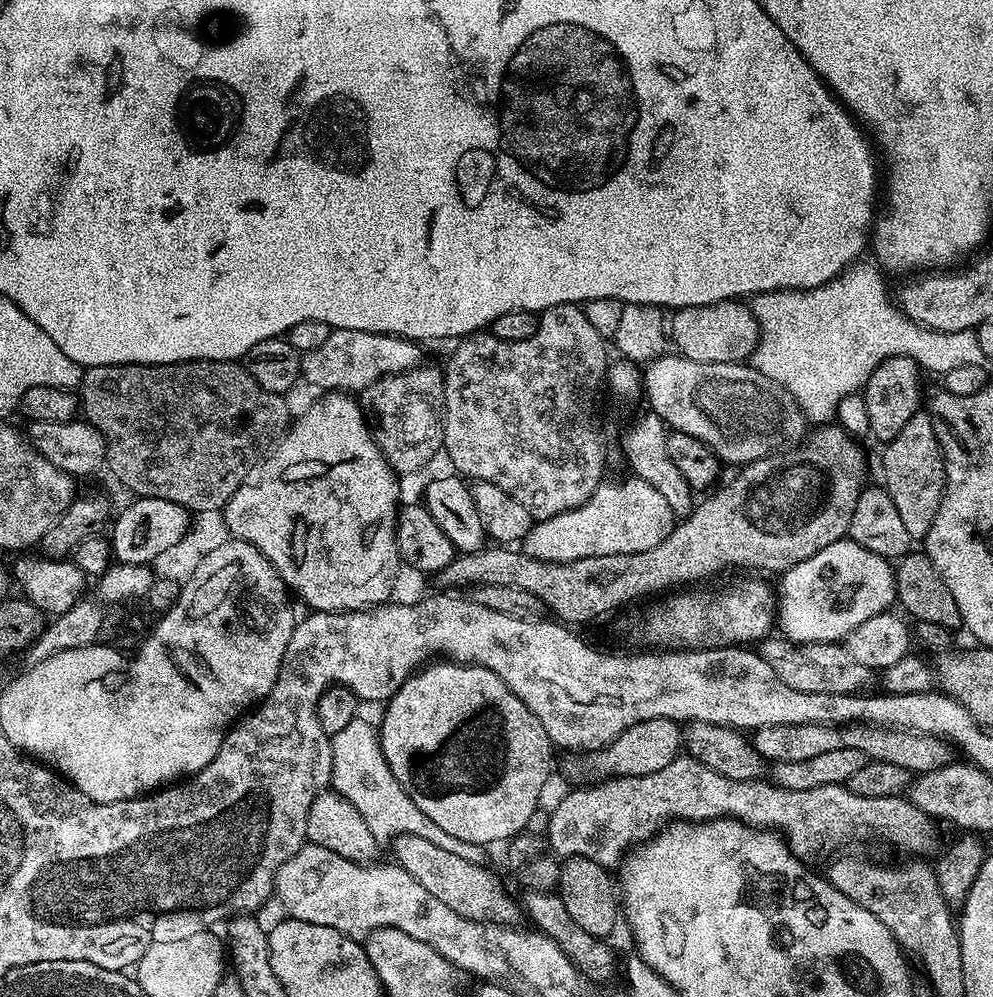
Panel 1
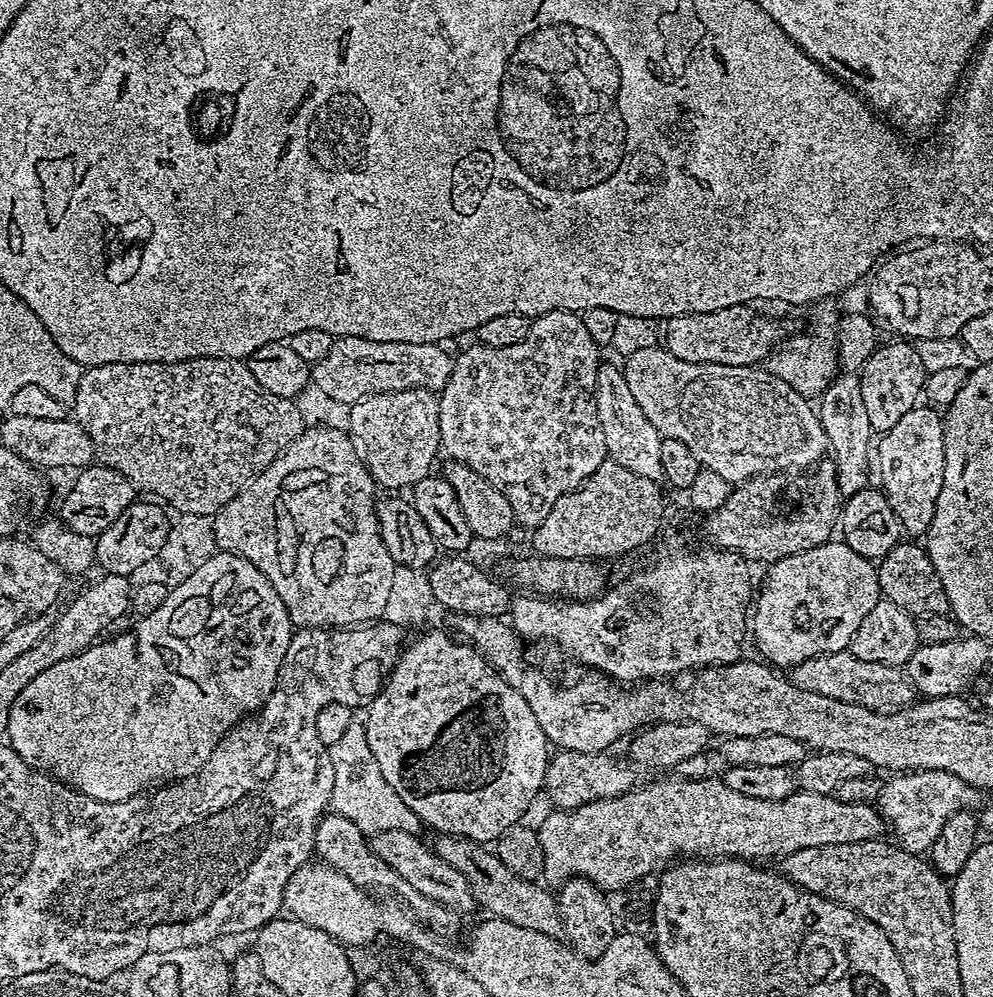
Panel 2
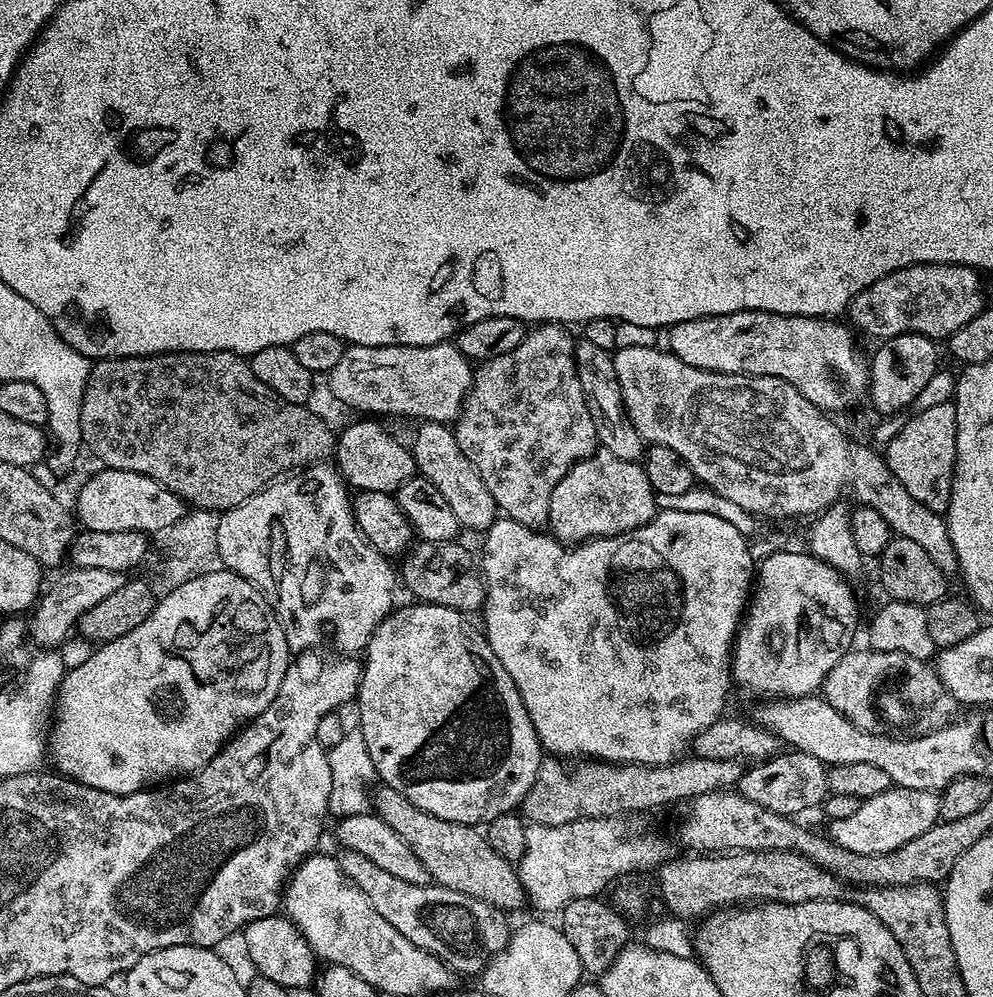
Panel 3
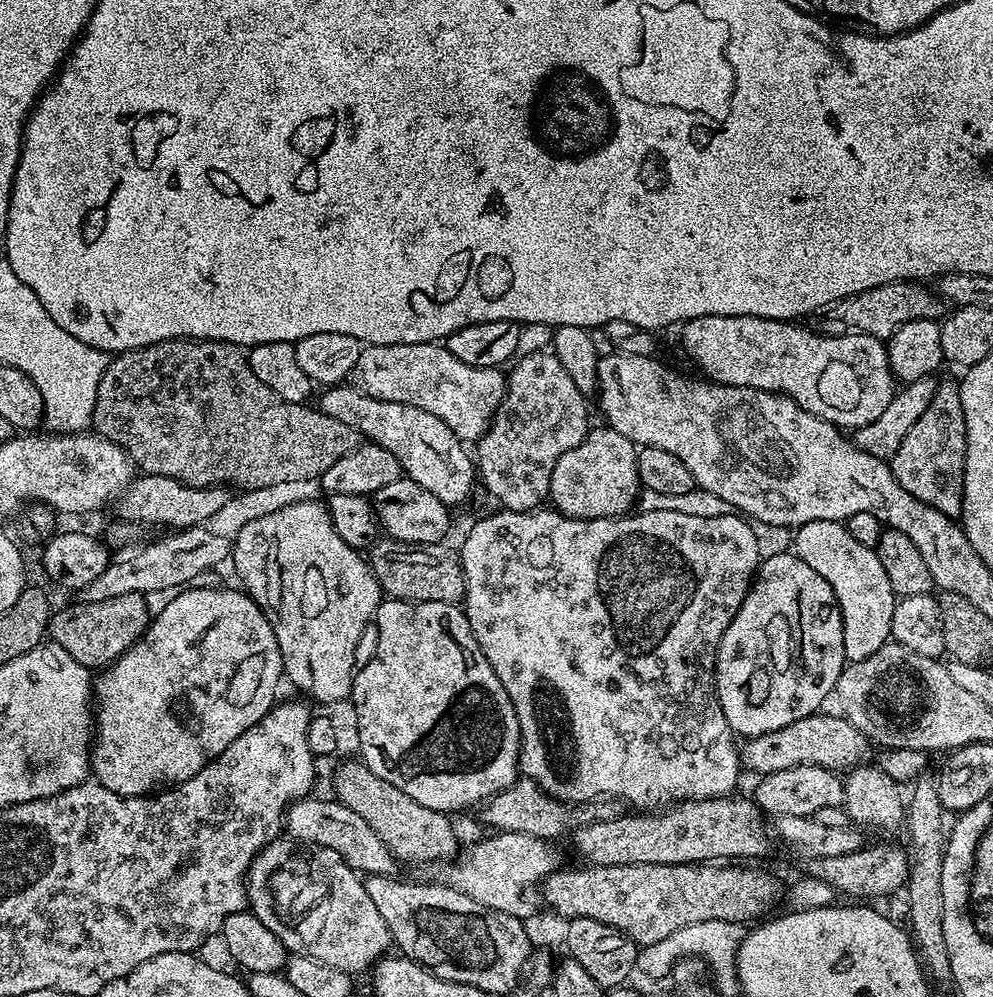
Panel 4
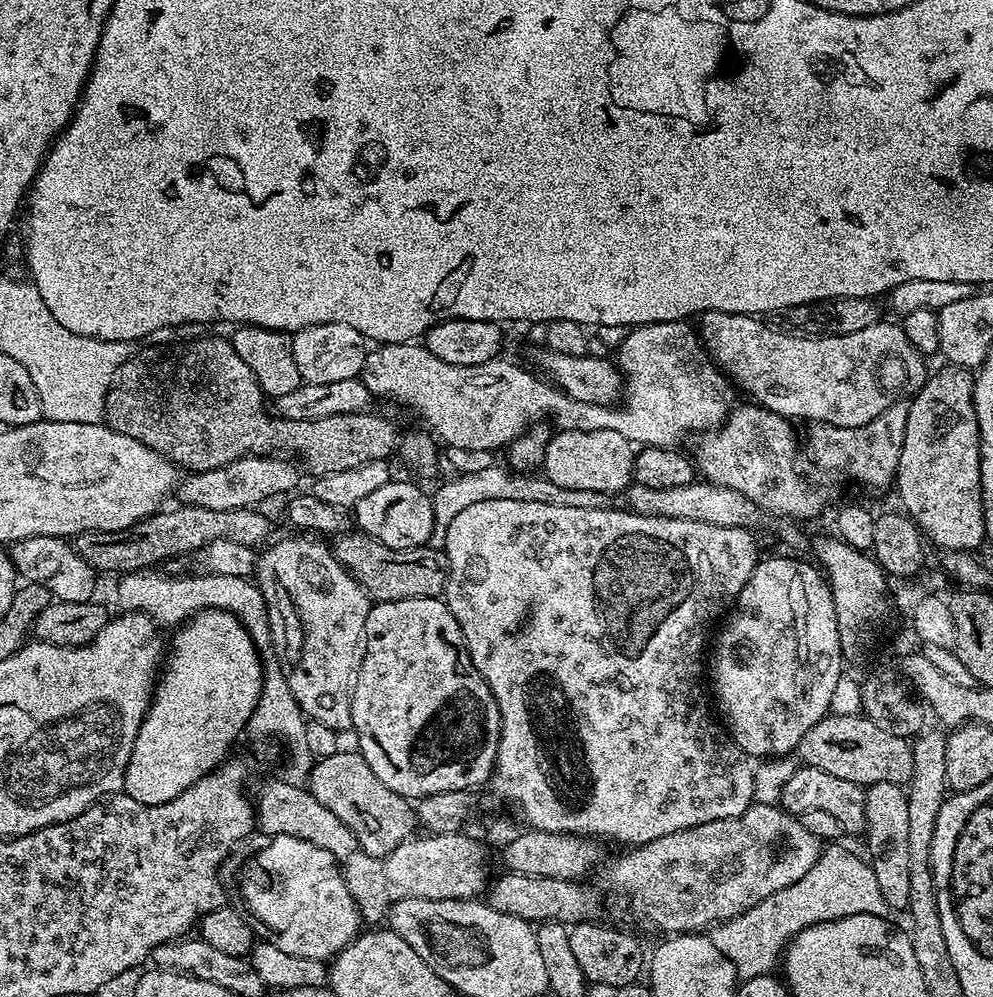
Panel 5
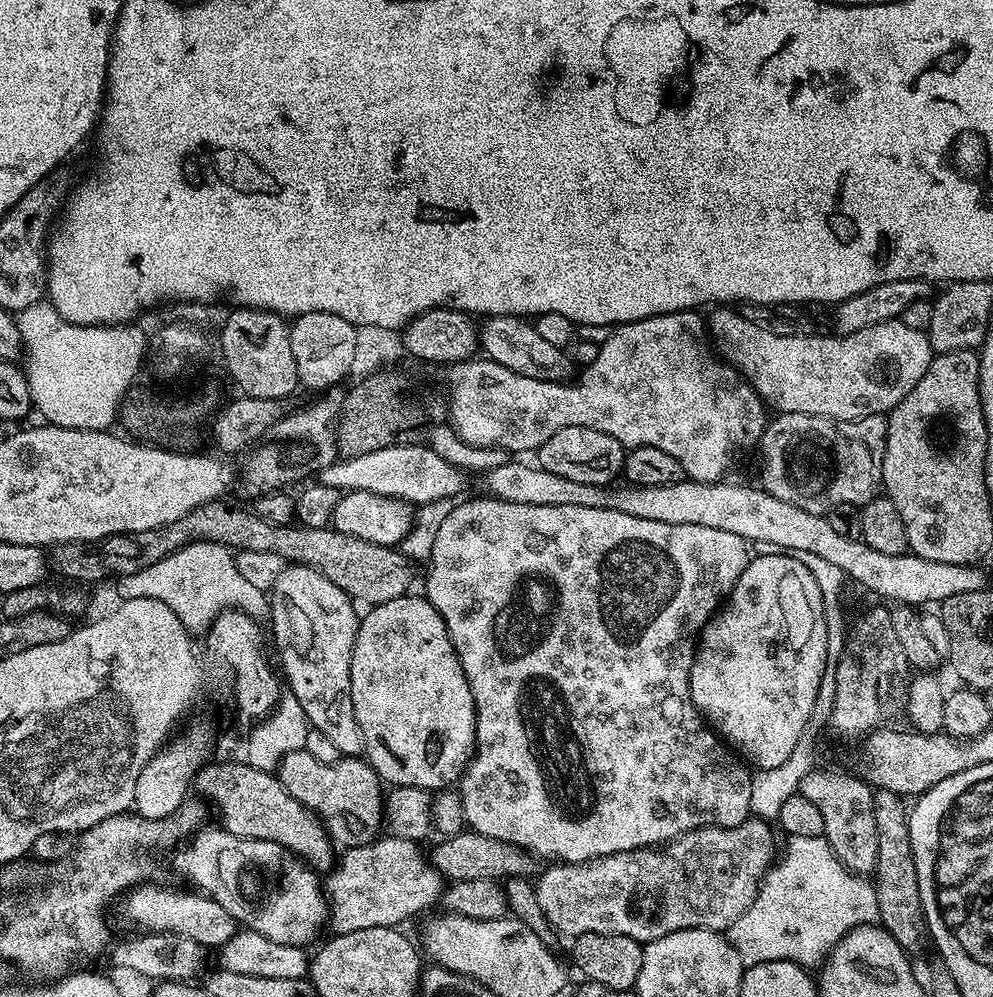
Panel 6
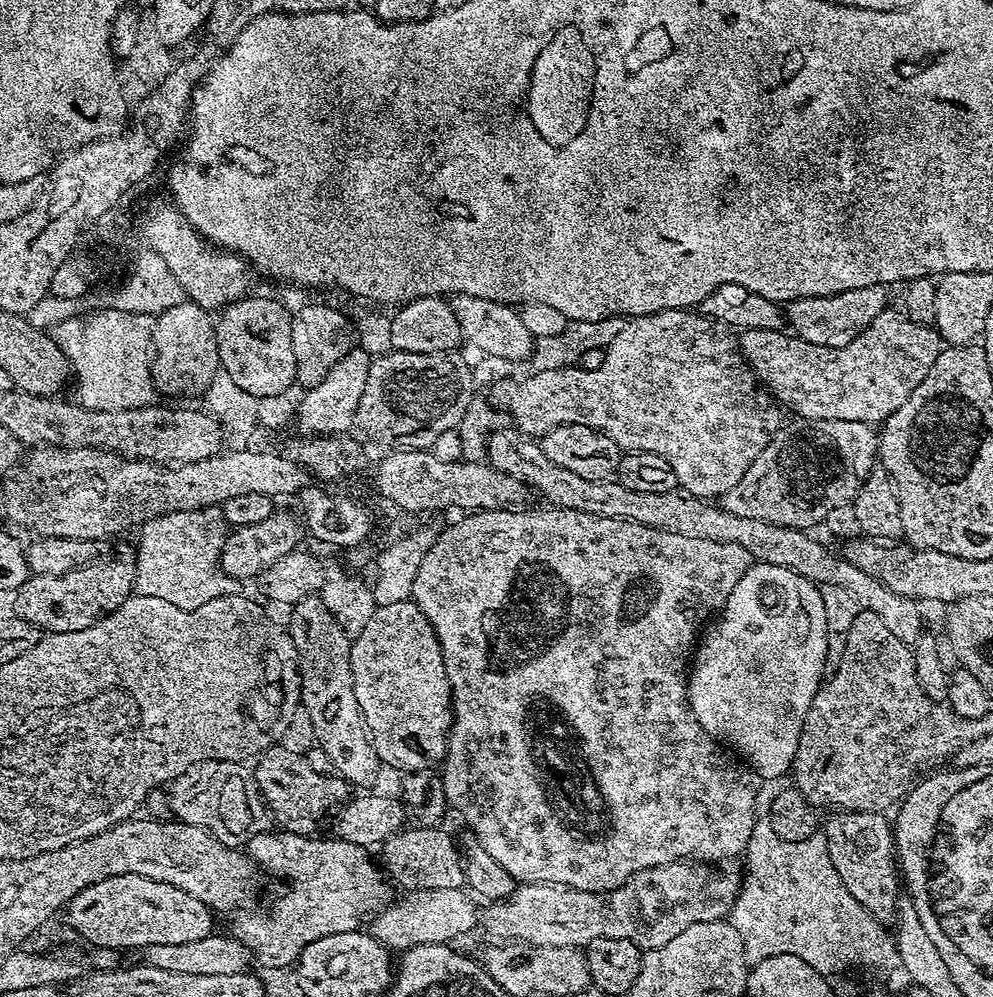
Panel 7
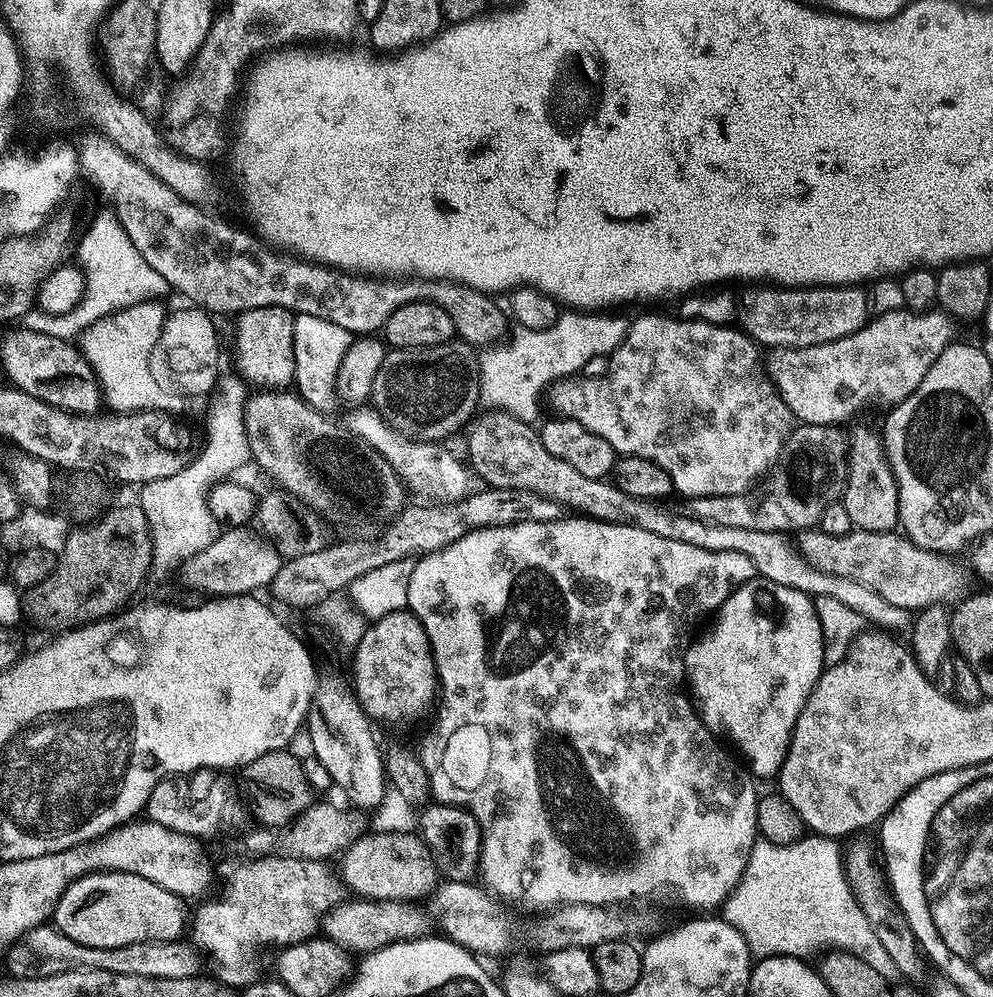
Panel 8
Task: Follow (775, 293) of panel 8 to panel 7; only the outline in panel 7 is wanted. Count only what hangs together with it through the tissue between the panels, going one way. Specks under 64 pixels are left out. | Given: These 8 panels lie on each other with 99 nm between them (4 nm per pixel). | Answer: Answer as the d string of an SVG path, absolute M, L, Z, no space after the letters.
M885 285L862 286L862 290L846 290L833 296L818 298L791 299L786 304L786 324L791 335L799 340L814 342L818 346L841 348L846 342L854 342L862 330L866 330L878 318L878 314L886 311L884 304L888 300Z

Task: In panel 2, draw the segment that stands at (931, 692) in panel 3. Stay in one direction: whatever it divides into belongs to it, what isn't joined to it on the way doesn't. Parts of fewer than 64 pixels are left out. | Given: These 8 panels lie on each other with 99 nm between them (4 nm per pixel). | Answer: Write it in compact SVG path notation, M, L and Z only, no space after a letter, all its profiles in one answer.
M829 652L826 656L815 656L791 669L790 679L794 686L834 698L838 702L861 704L875 712L894 712L917 699L918 693L911 677L903 667L883 665L882 662L864 662L852 652Z

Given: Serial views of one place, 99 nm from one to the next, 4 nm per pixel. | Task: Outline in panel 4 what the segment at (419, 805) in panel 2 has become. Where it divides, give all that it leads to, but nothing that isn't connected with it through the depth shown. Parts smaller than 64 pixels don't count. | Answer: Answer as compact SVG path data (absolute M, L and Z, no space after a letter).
M391 598L381 599L380 606L374 617L376 628L376 649L368 661L363 661L362 667L355 673L352 682L352 695L350 697L356 705L358 714L358 734L361 735L359 759L378 778L390 782L390 786L398 786L402 794L410 794L414 802L422 802L430 810L438 810L445 814L460 812L463 808L475 809L483 805L491 796L497 796L516 783L520 772L520 727L518 714L514 710L514 702L510 702L510 694L506 694L506 686L498 682L498 674L494 674L494 666L482 654L478 646L478 638L474 638L474 630L470 630L470 622L466 618L463 607L447 604L446 602L422 602L413 604L410 601Z

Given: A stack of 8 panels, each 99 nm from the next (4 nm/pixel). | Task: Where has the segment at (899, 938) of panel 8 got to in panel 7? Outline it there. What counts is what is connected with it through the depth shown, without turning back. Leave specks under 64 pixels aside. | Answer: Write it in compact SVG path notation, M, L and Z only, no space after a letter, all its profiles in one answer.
M836 810L831 813L833 816L828 821L823 821L822 835L828 844L828 857L838 870L838 878L842 878L842 886L858 898L858 902L867 912L876 919L879 924L888 926L896 919L896 903L902 896L902 882L898 877L898 860L894 855L894 832L878 812L846 812Z

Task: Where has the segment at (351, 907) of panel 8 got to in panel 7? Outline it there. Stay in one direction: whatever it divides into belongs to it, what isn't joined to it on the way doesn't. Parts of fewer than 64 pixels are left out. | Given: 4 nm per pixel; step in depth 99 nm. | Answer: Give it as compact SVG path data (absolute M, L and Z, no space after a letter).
M463 887L425 888L413 891L409 896L412 896L409 900L393 902L383 912L377 912L375 916L371 917L370 925L372 924L372 928L370 927L370 934L379 944L383 944L389 950L397 950L396 948L407 950L409 948L417 948L418 946L430 946L431 944L451 945L453 942L456 942L452 940L466 935L475 924L477 927L478 916L476 920L475 904L477 901Z

